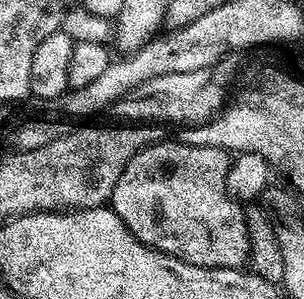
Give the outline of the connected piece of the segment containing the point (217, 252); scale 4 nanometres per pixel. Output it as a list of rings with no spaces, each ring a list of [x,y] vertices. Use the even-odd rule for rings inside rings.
[[[182,142],[159,144],[134,158],[122,174],[114,193],[115,215],[125,220],[142,238],[158,242],[162,250],[170,250],[186,266],[199,272],[231,272],[239,269],[242,256],[240,212],[230,206],[226,198],[226,182],[230,171],[229,153],[210,145],[192,145]]]

